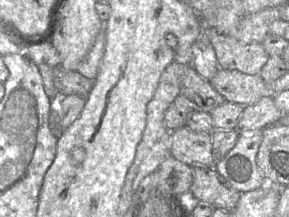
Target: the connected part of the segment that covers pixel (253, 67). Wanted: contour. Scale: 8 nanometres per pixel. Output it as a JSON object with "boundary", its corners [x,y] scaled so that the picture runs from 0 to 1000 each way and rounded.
{"boundary":[[[713,111],[709,147],[734,198],[765,318],[824,323],[865,346],[903,341],[934,263],[910,203],[830,194],[813,171],[758,152]]]}

